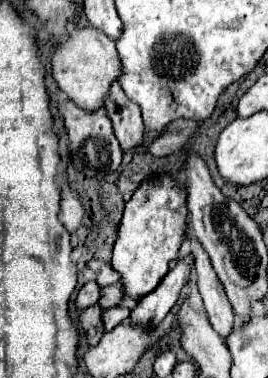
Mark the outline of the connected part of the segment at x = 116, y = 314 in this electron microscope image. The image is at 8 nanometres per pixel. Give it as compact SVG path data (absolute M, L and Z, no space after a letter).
M115 306L115 308L105 310L105 312L103 312L105 330L109 332L109 330L113 330L117 324L121 324L121 322L129 316L129 312L127 312L127 310L129 310L129 308L125 308L125 306Z

